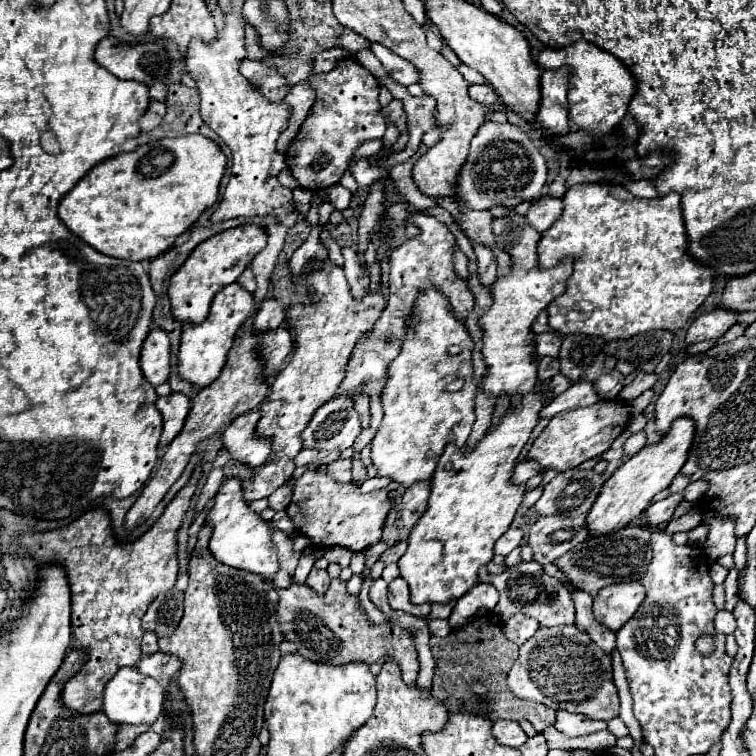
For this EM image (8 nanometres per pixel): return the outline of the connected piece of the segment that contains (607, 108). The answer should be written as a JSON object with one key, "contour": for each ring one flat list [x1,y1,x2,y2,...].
{"contour":[[586,40,574,42,570,48,564,50,550,50,544,48,536,60,540,70,556,70,560,66,568,66,572,70,570,74,570,118,572,122,584,130,590,132,590,136,600,138,624,118,626,106,636,92,636,82,628,68,620,64,620,60,606,50,598,48,596,44,590,44]]}

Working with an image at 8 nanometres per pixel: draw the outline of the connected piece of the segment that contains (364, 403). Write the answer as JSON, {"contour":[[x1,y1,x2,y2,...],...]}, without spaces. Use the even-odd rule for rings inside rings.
{"contour":[[358,394,359,398,356,398,354,408,357,412,361,414,361,427,366,428,370,424,371,416,370,416,370,406,369,406,369,398,368,396,364,396,364,394]]}

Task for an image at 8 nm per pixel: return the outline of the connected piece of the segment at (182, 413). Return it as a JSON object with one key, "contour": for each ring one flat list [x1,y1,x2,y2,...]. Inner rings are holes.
{"contour":[[172,392,166,398,158,398,156,400,156,408,160,410,162,418,164,418,164,430,162,430,162,438,160,438,160,448,166,448,182,430,184,420,190,412,190,398,184,394,176,394]]}

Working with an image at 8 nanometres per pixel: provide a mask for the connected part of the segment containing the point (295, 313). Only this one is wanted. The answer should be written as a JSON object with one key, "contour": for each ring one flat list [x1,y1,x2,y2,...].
{"contour":[[310,234,308,240,292,254,288,268,292,288,286,308,286,326,296,334,296,350,290,364,276,376,268,396,258,406,262,418,256,426,256,434,272,436,272,452,260,468,254,468,252,482,244,484,246,502,270,496,292,476,296,468,294,458,302,450,302,430,310,422,318,404,324,404,338,392,338,386,346,376,346,364,354,344,372,328,386,304,382,282,374,292,366,290,362,298,352,296,344,268,330,260,328,248,322,244,318,234]]}

